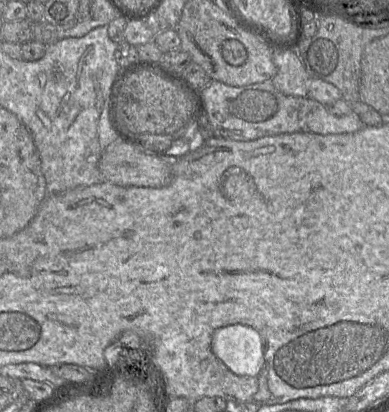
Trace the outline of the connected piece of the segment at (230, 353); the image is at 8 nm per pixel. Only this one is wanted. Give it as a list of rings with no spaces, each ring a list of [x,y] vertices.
[[[242,324],[215,330],[212,336],[212,351],[238,376],[256,376],[265,364],[261,335],[254,328]]]

